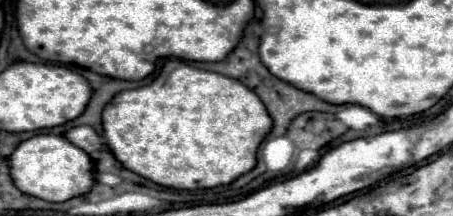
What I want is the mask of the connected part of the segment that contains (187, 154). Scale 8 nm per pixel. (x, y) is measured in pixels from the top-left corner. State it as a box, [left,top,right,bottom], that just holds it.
[103,59,273,190]

